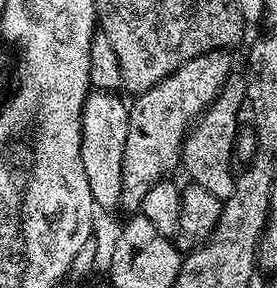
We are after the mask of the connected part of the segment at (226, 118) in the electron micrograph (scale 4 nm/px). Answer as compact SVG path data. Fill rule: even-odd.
M229 79L216 94L215 101L205 108L198 120L187 130L182 150L182 169L189 173L191 184L206 187L210 195L227 199L236 189L232 173L232 152L236 149L236 128L240 125L240 108L246 105L246 85L243 80Z

